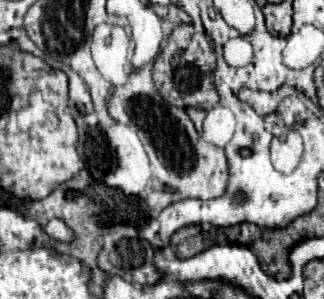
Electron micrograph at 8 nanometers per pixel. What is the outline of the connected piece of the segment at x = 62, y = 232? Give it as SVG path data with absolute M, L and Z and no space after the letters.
M50 220L48 226L44 228L44 232L50 234L52 238L60 240L60 242L72 242L72 238L74 238L72 230L70 230L62 220Z

